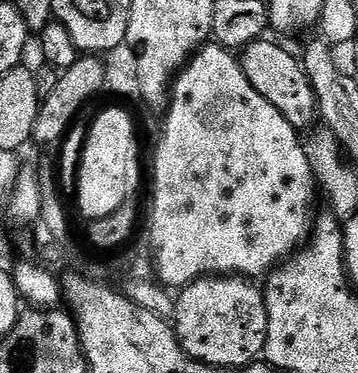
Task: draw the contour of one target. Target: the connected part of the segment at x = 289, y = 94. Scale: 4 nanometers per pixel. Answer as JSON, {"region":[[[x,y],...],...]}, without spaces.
{"region":[[[265,37],[245,47],[239,61],[240,68],[254,89],[258,89],[258,93],[262,93],[262,97],[266,97],[266,101],[270,101],[270,105],[274,105],[274,109],[278,109],[278,113],[290,121],[297,133],[311,132],[317,126],[320,102],[310,85],[303,62],[297,56],[295,59],[282,44],[275,43],[272,37]]]}

